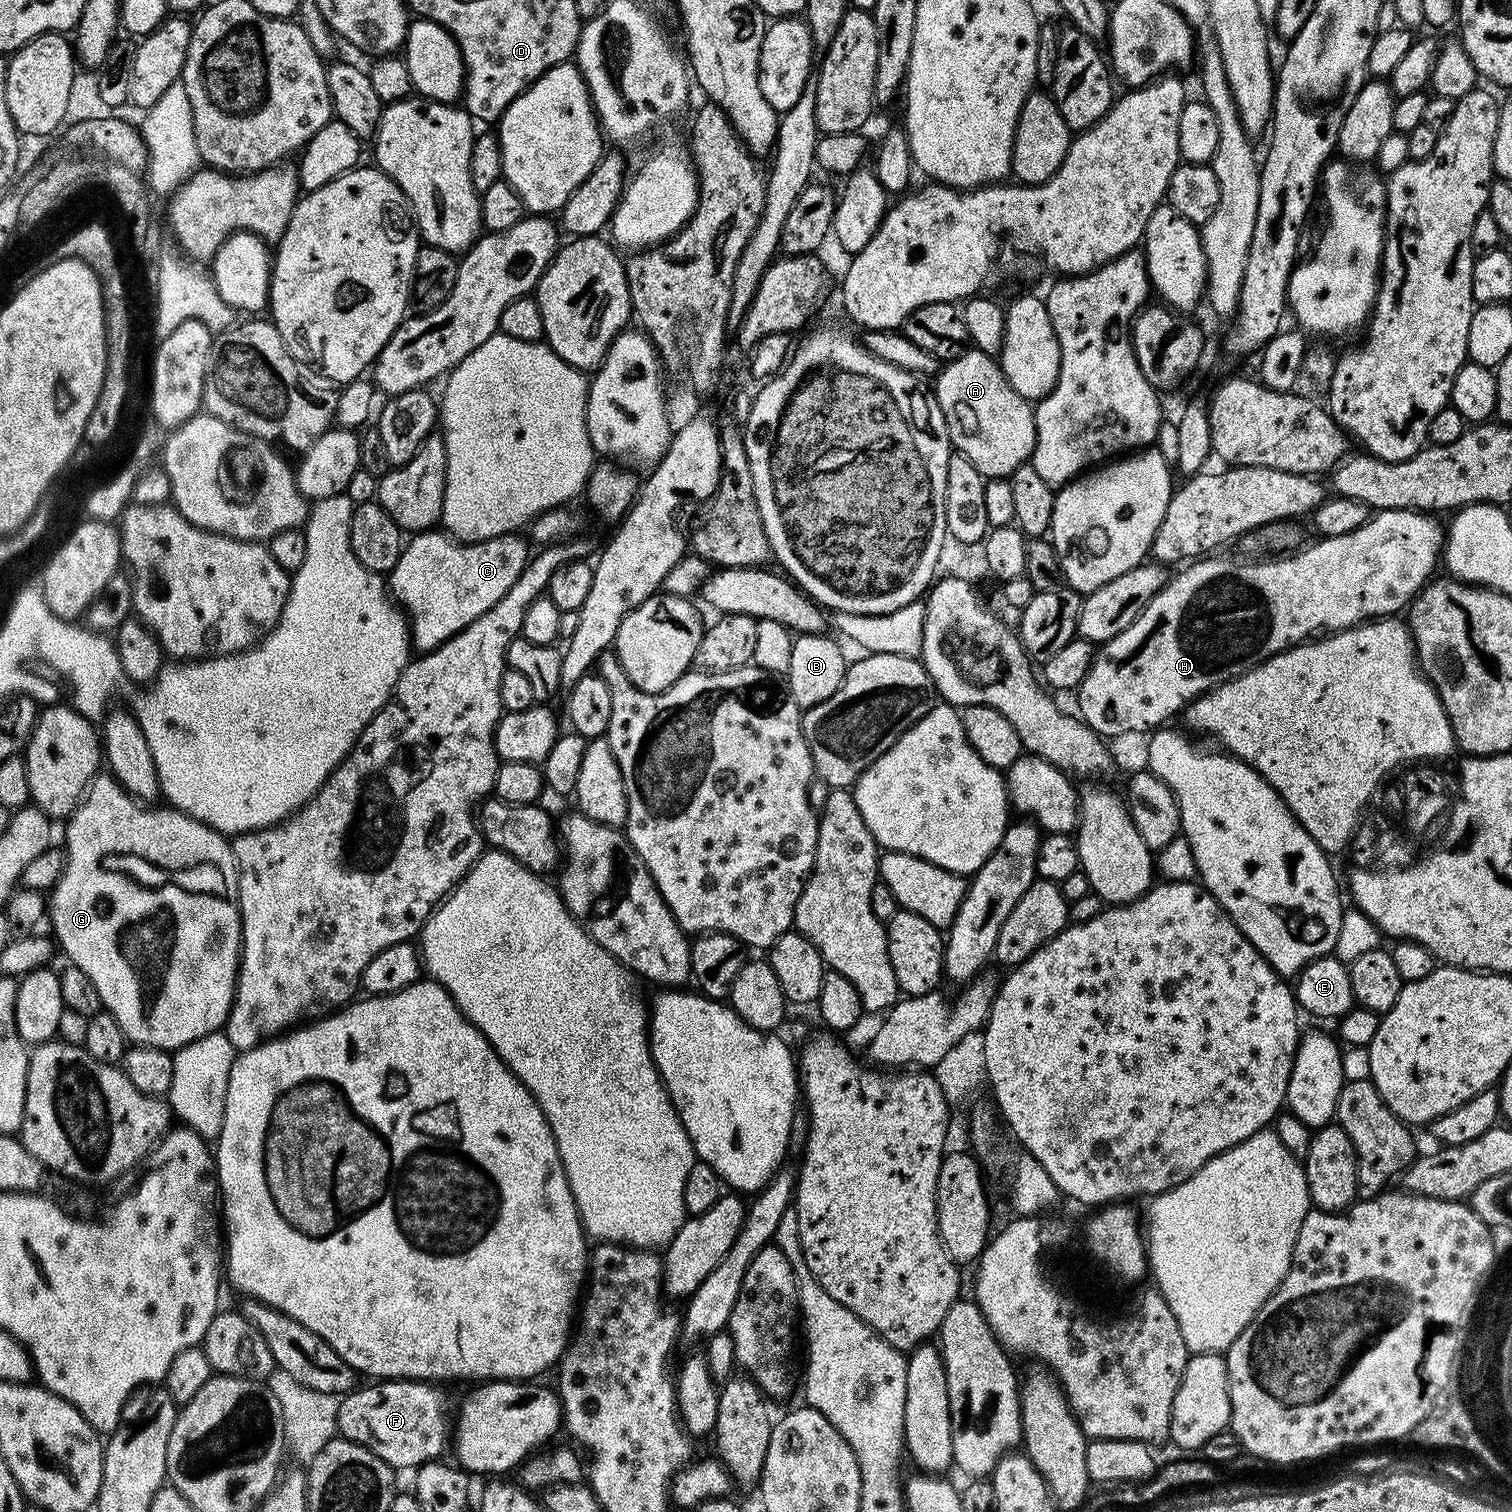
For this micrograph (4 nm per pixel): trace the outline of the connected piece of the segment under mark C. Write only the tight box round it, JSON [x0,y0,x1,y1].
[386,530,530,653]

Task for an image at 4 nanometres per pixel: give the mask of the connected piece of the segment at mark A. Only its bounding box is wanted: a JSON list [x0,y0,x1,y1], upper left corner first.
[935,350,1036,478]

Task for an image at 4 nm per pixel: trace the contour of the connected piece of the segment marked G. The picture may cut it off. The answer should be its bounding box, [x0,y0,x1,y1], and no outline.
[50,774,242,1050]

